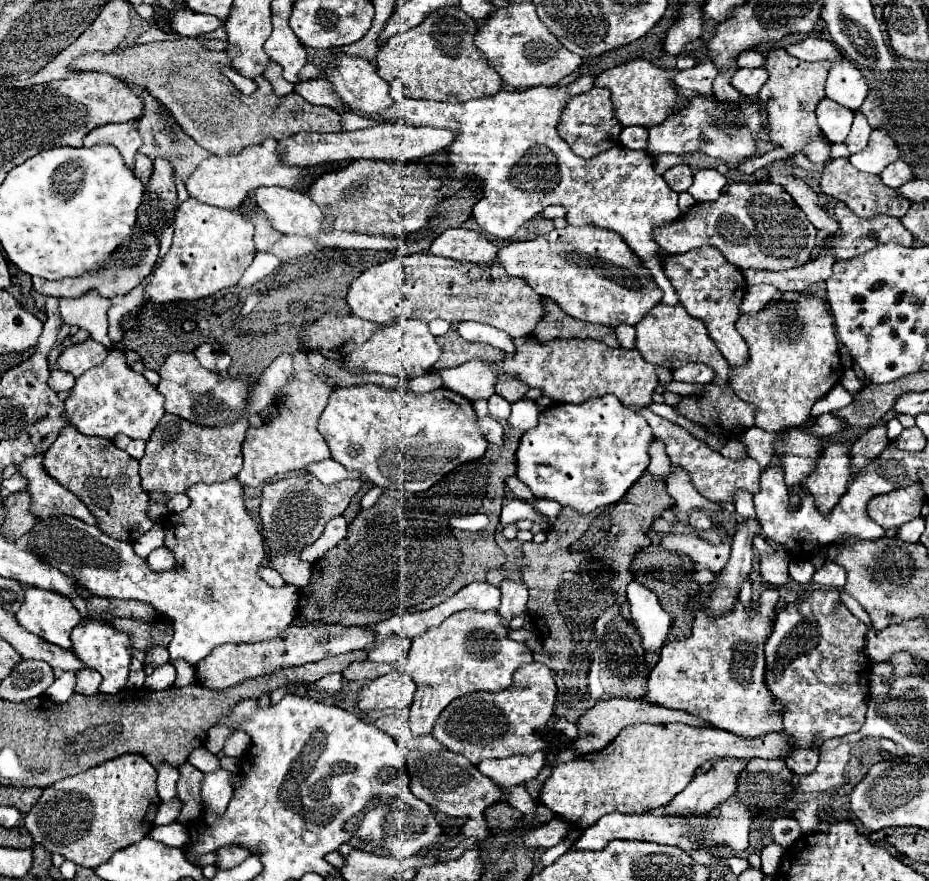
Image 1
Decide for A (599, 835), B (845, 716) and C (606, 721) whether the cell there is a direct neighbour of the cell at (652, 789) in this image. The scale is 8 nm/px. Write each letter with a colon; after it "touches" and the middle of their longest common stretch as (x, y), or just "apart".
A: touches (619, 813)
B: touches (790, 742)
C: touches (642, 723)

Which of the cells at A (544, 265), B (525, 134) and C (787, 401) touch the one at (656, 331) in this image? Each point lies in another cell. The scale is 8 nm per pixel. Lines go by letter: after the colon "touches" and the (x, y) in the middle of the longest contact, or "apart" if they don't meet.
A: touches (647, 312)
B: touches (669, 304)
C: touches (728, 375)

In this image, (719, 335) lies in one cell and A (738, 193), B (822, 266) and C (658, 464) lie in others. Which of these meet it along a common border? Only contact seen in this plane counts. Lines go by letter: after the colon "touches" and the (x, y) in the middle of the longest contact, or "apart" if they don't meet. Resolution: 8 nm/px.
A: touches (710, 246)
B: touches (744, 278)
C: apart

